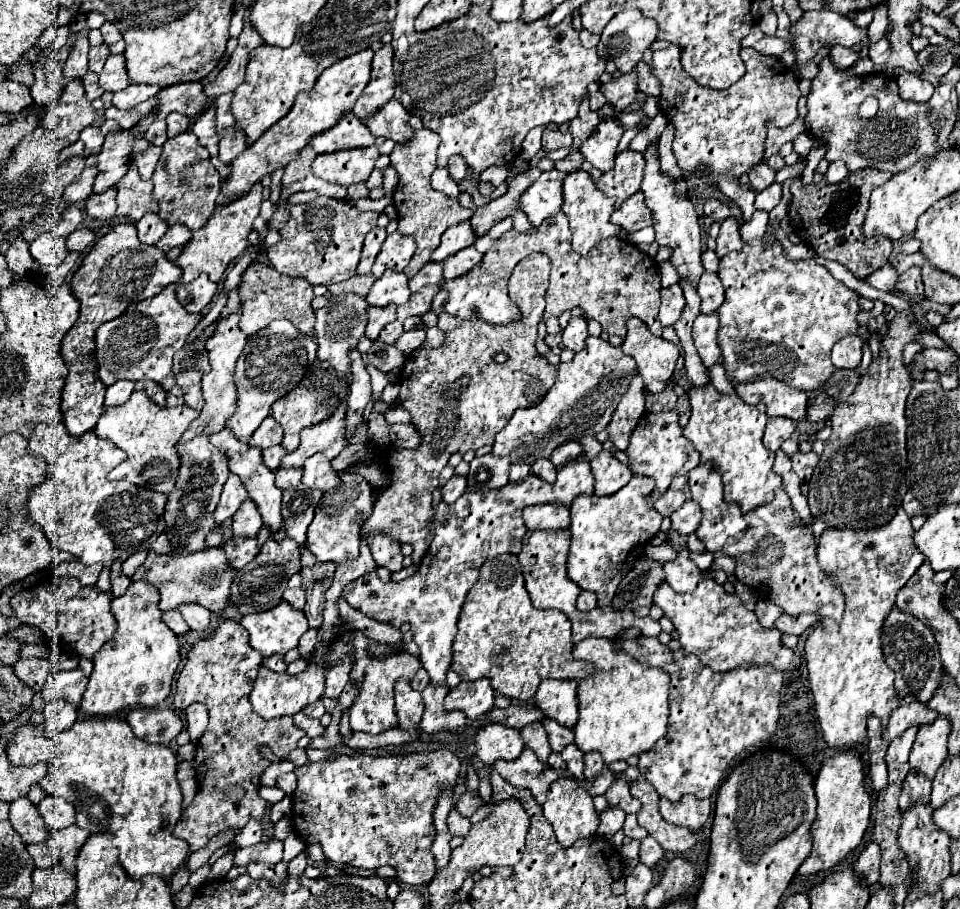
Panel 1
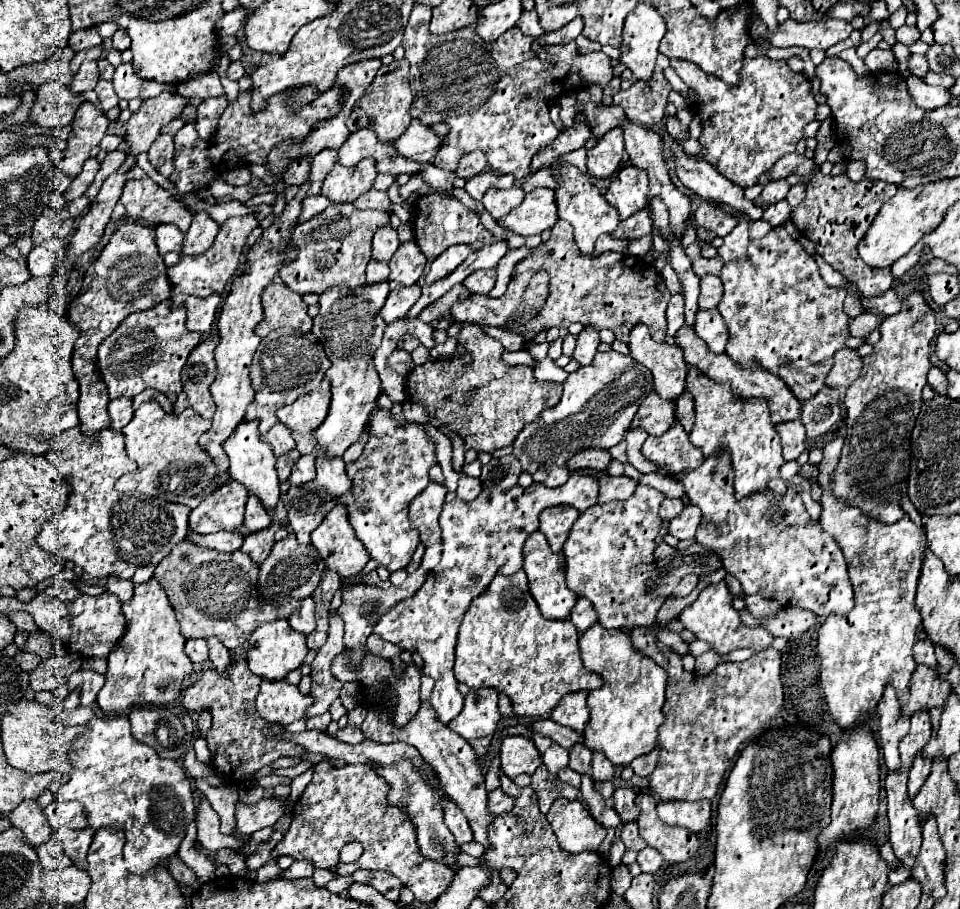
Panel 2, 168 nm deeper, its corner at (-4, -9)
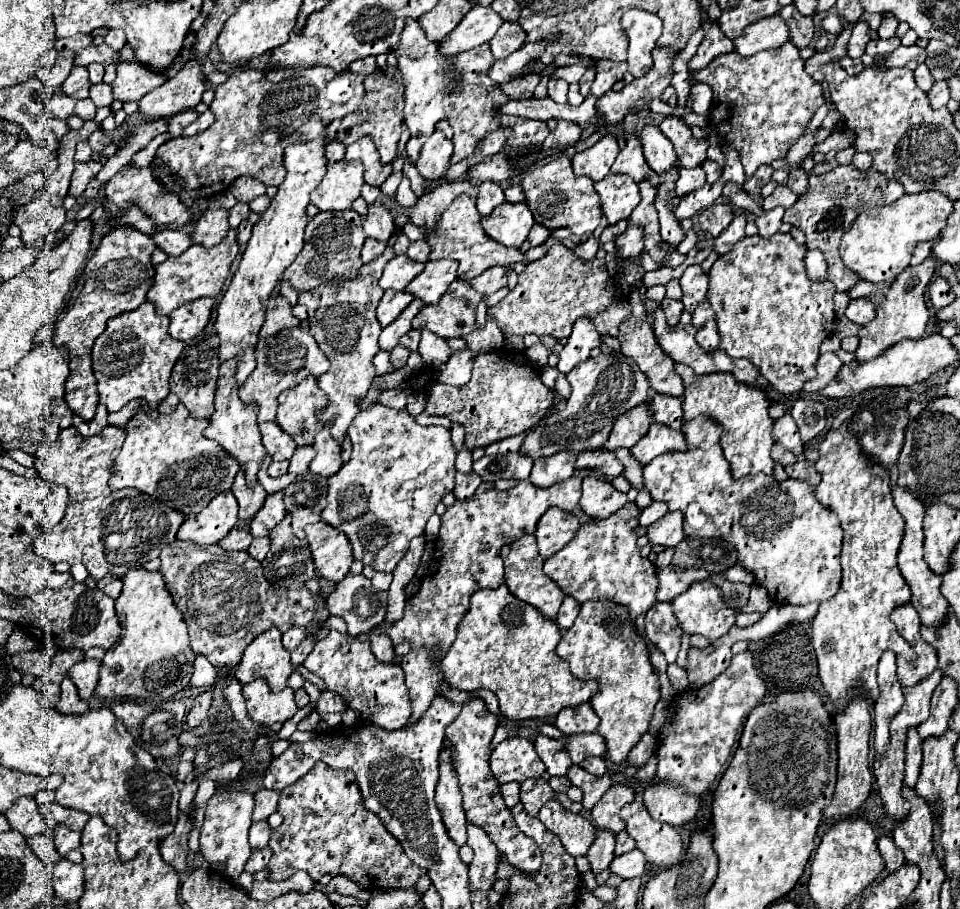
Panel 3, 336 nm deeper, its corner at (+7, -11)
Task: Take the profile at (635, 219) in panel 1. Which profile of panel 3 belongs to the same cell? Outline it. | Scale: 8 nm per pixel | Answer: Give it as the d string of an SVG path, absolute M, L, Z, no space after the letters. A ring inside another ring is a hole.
M621 220L621 222L617 222L617 224L607 226L607 228L603 230L603 234L601 234L601 244L609 242L609 240L615 240L621 232L625 232L625 228L627 228L627 226L629 226L629 222L627 222L627 220Z

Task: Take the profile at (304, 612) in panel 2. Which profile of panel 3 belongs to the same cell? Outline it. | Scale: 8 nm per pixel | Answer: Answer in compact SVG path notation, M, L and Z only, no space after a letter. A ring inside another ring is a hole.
M293 626L287 632L283 632L283 646L291 652L299 646L299 642L305 638L305 630L301 626Z

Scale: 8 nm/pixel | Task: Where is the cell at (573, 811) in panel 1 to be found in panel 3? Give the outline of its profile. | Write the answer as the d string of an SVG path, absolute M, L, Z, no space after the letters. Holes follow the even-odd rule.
M547 802L537 816L549 832L559 836L571 856L583 856L595 840L595 830L589 820L565 810L559 802Z

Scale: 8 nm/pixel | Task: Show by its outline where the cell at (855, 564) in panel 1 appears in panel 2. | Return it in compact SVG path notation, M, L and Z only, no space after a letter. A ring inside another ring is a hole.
M838 436L832 442L824 446L824 460L818 464L818 484L822 486L822 514L820 514L820 524L822 528L832 534L840 546L840 550L846 556L848 562L848 572L850 580L854 586L854 608L846 616L828 616L826 622L818 630L818 656L820 656L820 680L822 688L826 694L826 702L830 708L832 718L836 720L838 726L850 730L856 728L862 720L868 722L868 716L874 718L874 710L884 694L886 684L892 680L900 702L906 702L908 698L908 684L910 678L916 670L914 654L912 648L918 640L918 628L920 628L920 612L914 606L914 596L916 596L916 584L922 568L922 556L926 550L926 538L924 538L924 528L914 524L908 516L894 524L884 524L868 518L868 514L860 514L860 510L848 506L848 502L836 498L830 488L832 480L832 470L836 470L836 462L840 460L840 450L844 446L844 438Z

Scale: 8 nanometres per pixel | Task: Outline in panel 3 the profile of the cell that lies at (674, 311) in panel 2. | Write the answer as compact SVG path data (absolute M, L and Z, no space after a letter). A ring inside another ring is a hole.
M665 298L665 300L661 302L661 310L663 310L665 318L667 318L667 324L669 324L669 326L675 326L675 324L679 322L683 304L681 304L679 300L669 300L669 298Z

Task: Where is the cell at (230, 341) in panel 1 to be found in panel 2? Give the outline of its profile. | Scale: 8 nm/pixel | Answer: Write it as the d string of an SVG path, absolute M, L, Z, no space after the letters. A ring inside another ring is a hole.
M308 180L300 186L300 194L296 194L296 198L292 198L292 202L286 204L282 216L276 218L274 224L268 230L264 230L260 240L250 248L244 270L242 270L240 276L234 278L232 290L226 296L224 306L220 310L220 318L218 318L220 344L214 350L216 364L218 364L218 376L216 376L214 384L210 386L212 398L216 402L216 414L212 418L212 428L208 432L204 432L198 440L204 446L204 450L208 454L212 454L214 464L220 470L220 478L224 478L226 470L228 470L228 456L222 450L222 442L244 420L246 408L254 400L254 390L252 390L252 380L250 380L250 364L252 364L252 356L254 356L254 352L256 352L256 348L262 340L254 332L256 326L264 320L264 308L262 308L260 296L262 296L264 288L272 284L280 266L284 266L286 262L296 258L296 248L292 246L292 234L294 234L296 224L300 222L302 200L306 198L306 192L308 192Z

